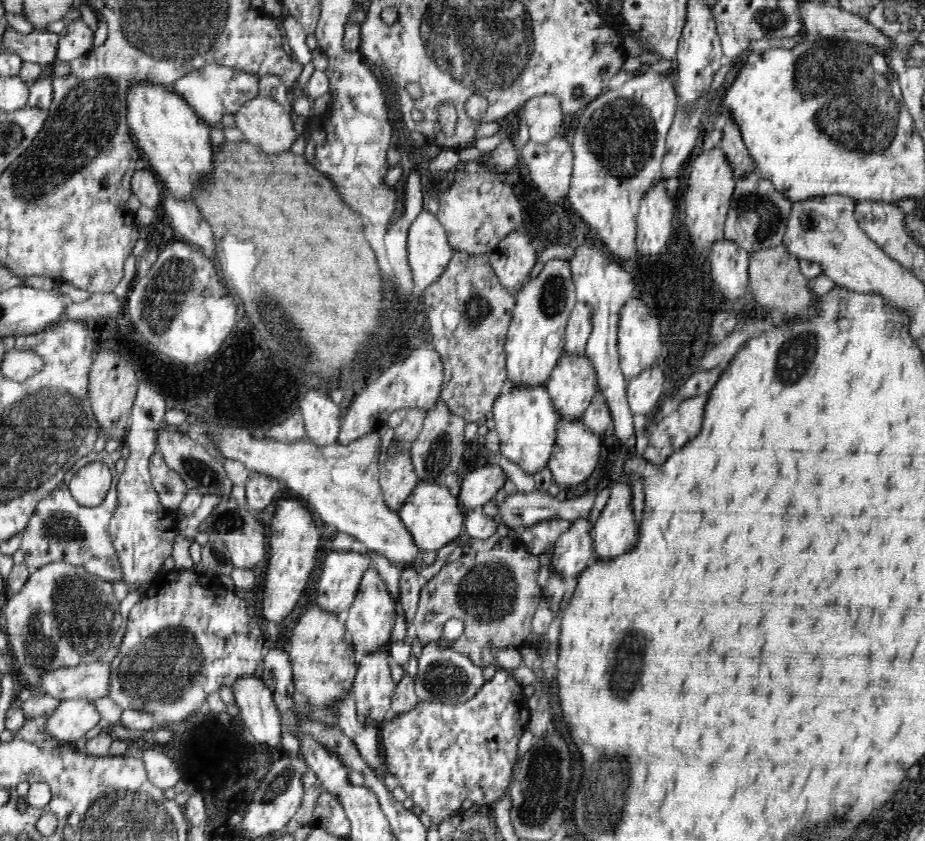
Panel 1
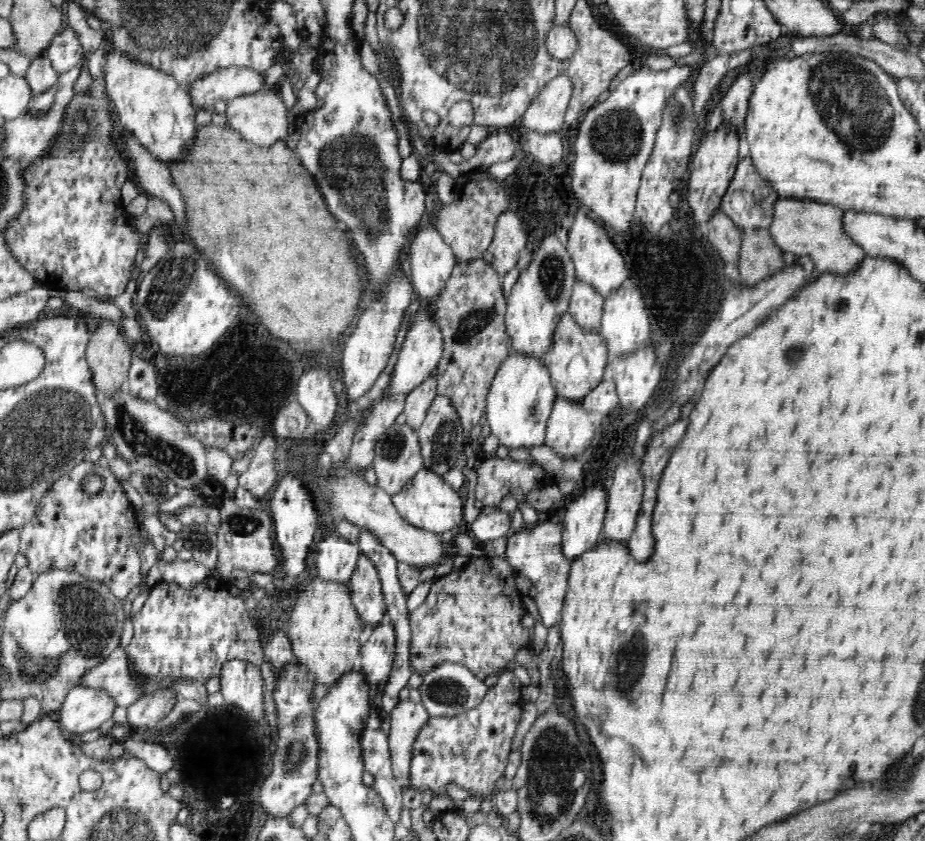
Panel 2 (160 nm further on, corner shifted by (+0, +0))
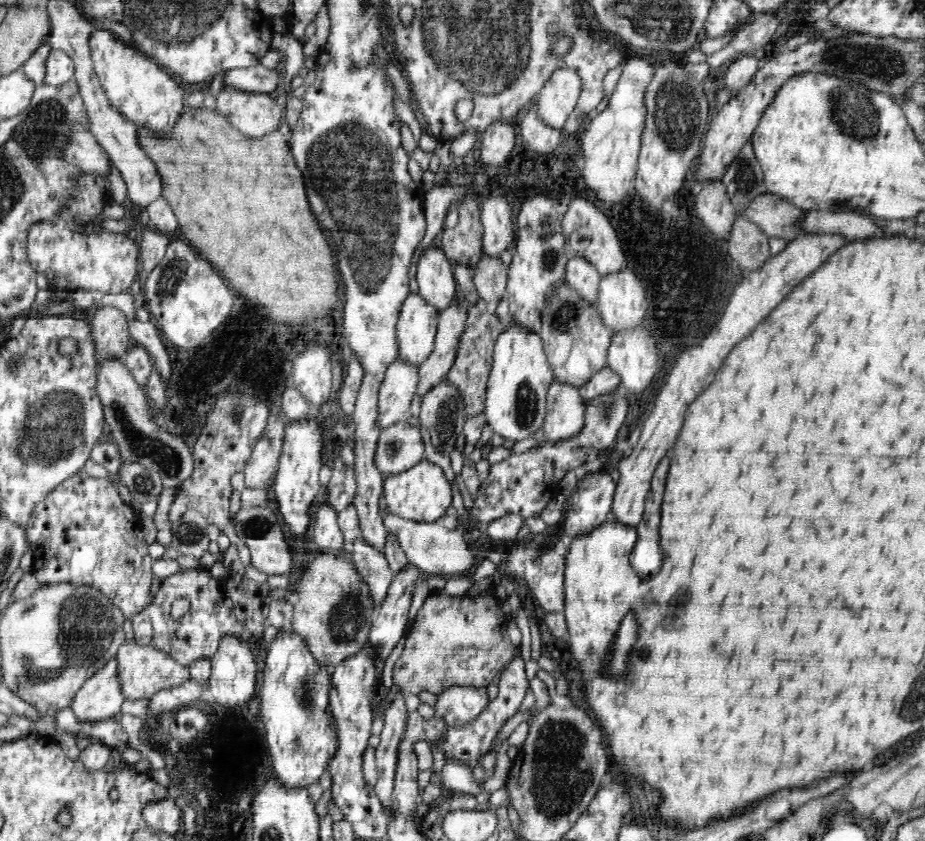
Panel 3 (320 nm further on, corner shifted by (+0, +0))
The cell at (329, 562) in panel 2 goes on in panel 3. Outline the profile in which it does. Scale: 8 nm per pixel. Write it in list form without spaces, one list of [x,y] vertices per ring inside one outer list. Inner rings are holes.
[[[321,503],[314,512],[313,538],[322,553],[332,553],[339,557],[348,548],[343,544],[343,532],[337,521],[337,512],[332,505]]]

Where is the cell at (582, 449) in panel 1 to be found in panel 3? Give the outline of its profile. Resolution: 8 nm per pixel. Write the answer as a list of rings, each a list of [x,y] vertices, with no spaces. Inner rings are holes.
[[[554,379],[548,390],[546,414],[542,430],[546,440],[552,443],[564,442],[566,439],[576,438],[585,426],[585,400],[580,397],[578,390],[566,383]]]

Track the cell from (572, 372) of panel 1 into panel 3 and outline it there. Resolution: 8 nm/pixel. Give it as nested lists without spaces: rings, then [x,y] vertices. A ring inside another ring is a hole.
[[[567,282],[558,286],[556,294],[550,298],[542,313],[539,335],[554,378],[579,390],[593,374],[607,366],[613,332],[602,322],[597,307],[587,306],[587,302],[579,298]]]

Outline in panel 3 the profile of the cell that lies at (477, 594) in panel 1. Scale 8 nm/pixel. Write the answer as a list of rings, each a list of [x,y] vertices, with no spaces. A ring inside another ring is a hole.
[[[436,589],[424,601],[413,624],[405,633],[401,657],[393,667],[393,684],[405,694],[440,694],[448,686],[487,687],[518,654],[508,638],[500,602],[478,598],[474,602],[450,602],[443,589]]]

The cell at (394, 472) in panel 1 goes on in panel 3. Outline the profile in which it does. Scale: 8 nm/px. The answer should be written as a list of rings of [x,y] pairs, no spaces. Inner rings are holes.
[[[403,420],[380,429],[374,464],[384,479],[410,471],[424,459],[424,440],[418,427]]]

